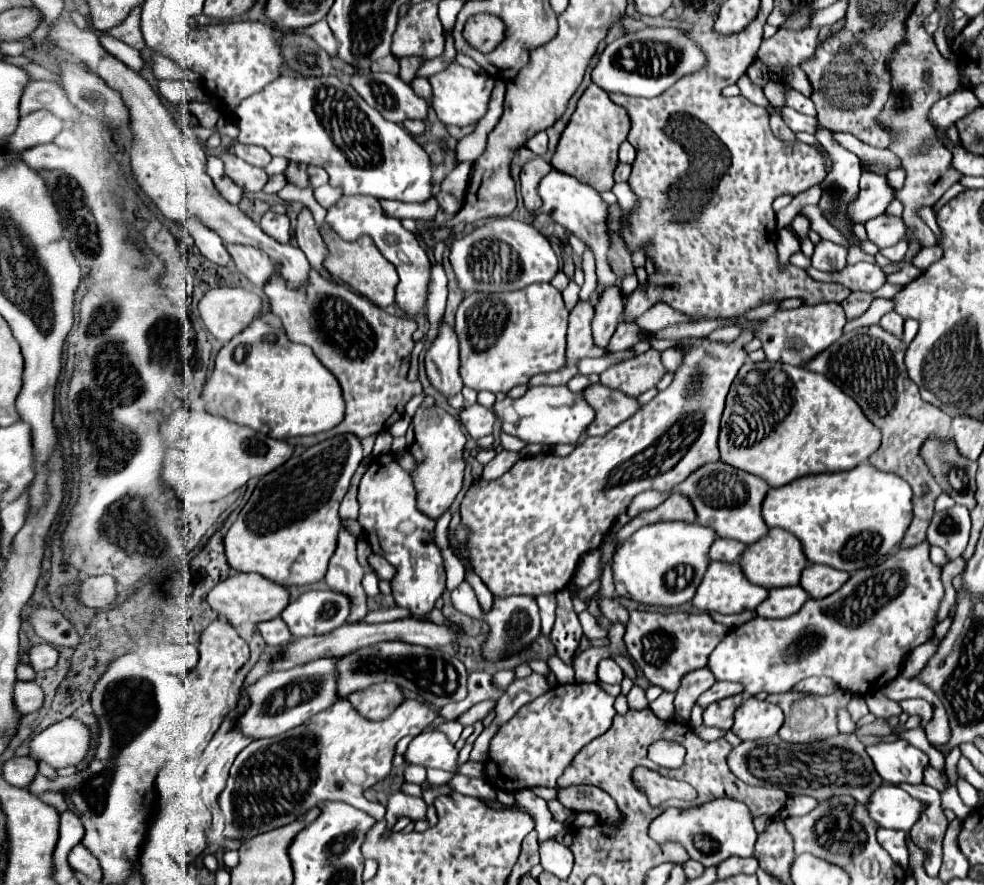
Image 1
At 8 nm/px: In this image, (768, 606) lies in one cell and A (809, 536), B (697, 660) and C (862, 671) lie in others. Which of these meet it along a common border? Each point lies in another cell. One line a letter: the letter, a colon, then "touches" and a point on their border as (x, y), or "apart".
A: apart
B: apart
C: touches (786, 616)

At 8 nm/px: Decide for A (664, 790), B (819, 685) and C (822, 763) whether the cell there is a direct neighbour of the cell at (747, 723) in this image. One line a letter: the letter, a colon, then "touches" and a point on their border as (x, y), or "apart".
A: apart
B: apart
C: touches (760, 738)

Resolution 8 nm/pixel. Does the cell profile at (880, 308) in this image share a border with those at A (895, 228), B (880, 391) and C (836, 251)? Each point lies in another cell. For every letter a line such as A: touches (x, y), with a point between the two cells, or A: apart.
A: apart
B: touches (861, 327)
C: apart

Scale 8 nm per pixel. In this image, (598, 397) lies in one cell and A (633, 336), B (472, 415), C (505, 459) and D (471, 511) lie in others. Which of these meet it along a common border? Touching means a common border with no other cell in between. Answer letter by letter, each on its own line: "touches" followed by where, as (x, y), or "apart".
A: apart
B: apart
C: apart
D: touches (613, 427)

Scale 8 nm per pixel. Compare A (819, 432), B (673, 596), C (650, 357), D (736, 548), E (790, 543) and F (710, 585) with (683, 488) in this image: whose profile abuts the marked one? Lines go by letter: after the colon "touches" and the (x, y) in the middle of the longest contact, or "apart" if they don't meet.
A: touches (745, 471)
B: touches (706, 527)
C: apart
D: touches (732, 539)
E: touches (758, 539)
F: apart

